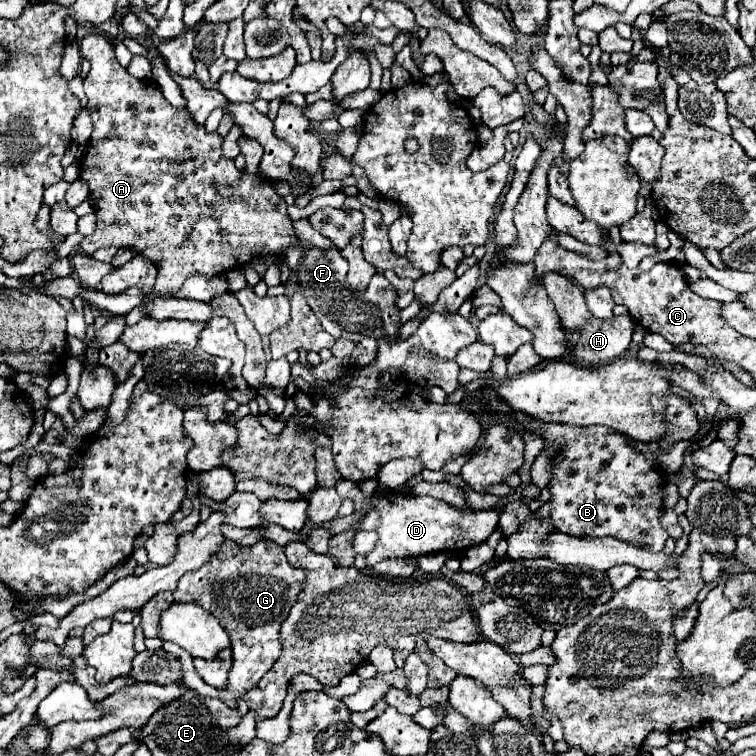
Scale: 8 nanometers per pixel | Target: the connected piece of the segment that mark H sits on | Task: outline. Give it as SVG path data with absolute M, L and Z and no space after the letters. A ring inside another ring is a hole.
M545 274L539 280L545 286L547 296L555 304L555 310L559 314L561 324L567 326L565 340L569 346L569 354L573 354L577 358L577 362L581 362L587 368L599 368L611 360L621 358L629 350L631 336L633 336L633 324L635 324L635 322L629 324L629 320L631 320L629 314L615 316L611 320L599 320L587 310L585 296L575 282L567 280L565 276L559 276L559 274Z

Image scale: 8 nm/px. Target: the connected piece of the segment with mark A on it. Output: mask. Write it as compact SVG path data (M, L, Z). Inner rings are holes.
M89 34L81 40L81 56L85 60L91 62L91 70L89 74L85 76L83 80L83 88L85 88L85 94L87 94L87 110L91 114L91 120L93 120L93 134L91 134L91 140L87 144L87 152L85 156L81 158L79 166L81 166L81 178L87 180L89 184L89 190L91 190L91 202L93 202L93 208L95 208L95 214L97 214L97 230L87 236L83 242L81 242L81 252L91 256L95 250L99 248L111 248L111 246L117 246L117 248L133 248L137 250L141 256L149 258L157 270L159 270L159 276L157 276L157 286L155 286L155 292L159 294L173 294L181 284L183 280L193 274L193 272L201 272L205 276L213 276L213 274L225 274L227 270L233 270L233 268L241 268L245 266L247 262L251 262L253 258L259 258L259 256L265 256L265 254L279 254L283 252L291 242L295 242L295 230L293 230L293 220L287 212L287 204L285 200L275 192L275 184L267 178L267 176L259 176L259 174L249 174L247 170L239 170L233 160L229 158L223 158L221 156L221 142L223 138L219 134L207 134L203 126L199 126L185 108L173 108L161 94L161 88L157 84L153 84L151 80L139 80L135 76L131 76L127 72L127 68L123 68L117 58L115 58L115 50L113 50L113 42L109 38L105 38L103 34Z

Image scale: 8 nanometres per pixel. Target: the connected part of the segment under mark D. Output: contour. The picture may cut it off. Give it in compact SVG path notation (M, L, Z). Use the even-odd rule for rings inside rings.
M339 480L335 484L335 490L341 498L351 498L355 504L355 510L367 512L369 508L377 508L381 514L381 526L377 530L379 540L371 554L367 554L367 566L381 560L391 558L407 558L417 554L431 554L431 552L461 552L471 546L477 546L485 542L491 532L497 528L499 510L485 510L485 512L461 512L443 500L431 498L431 496L399 496L395 492L387 492L381 498L365 498L355 482ZM369 502L369 508L367 508Z

